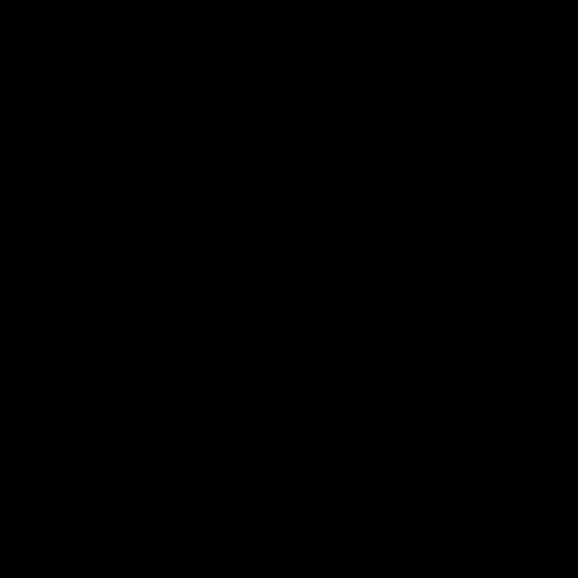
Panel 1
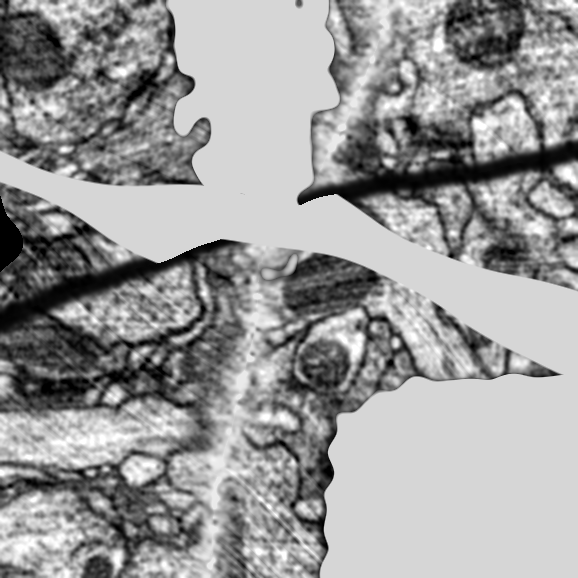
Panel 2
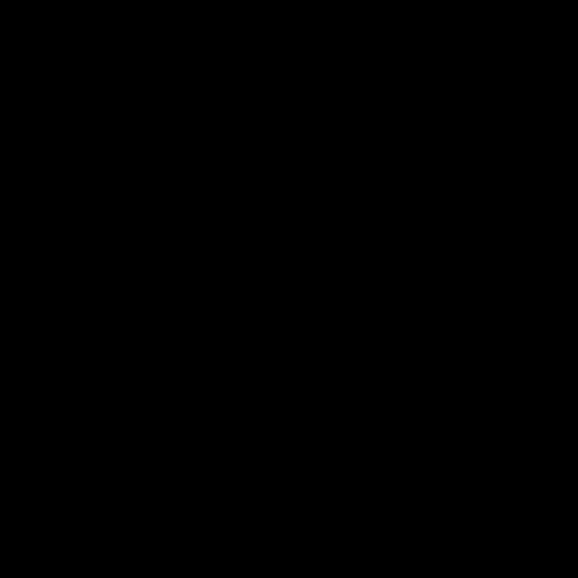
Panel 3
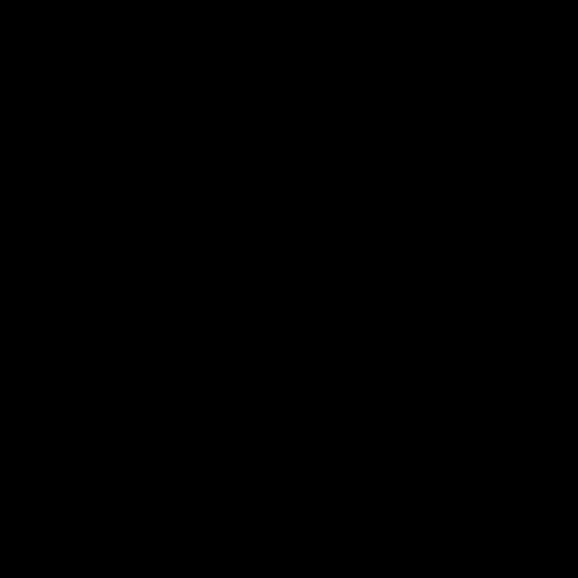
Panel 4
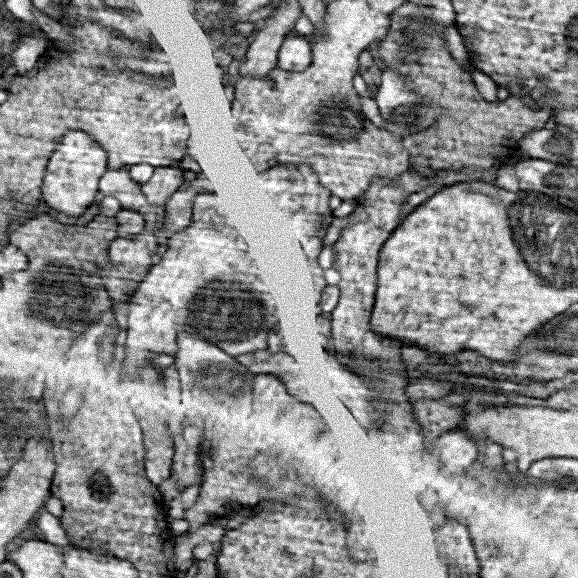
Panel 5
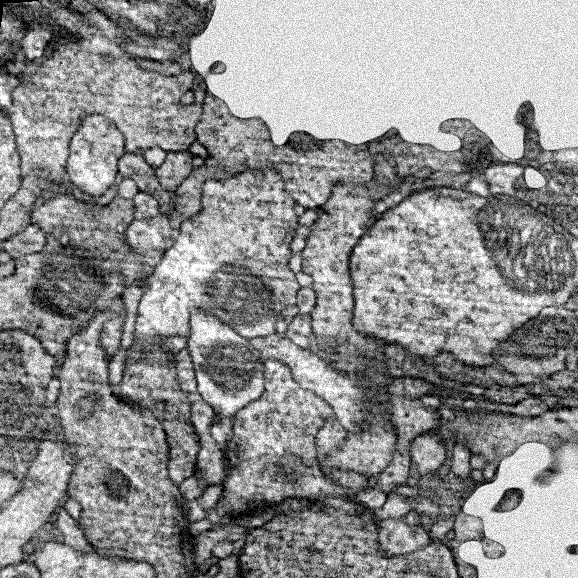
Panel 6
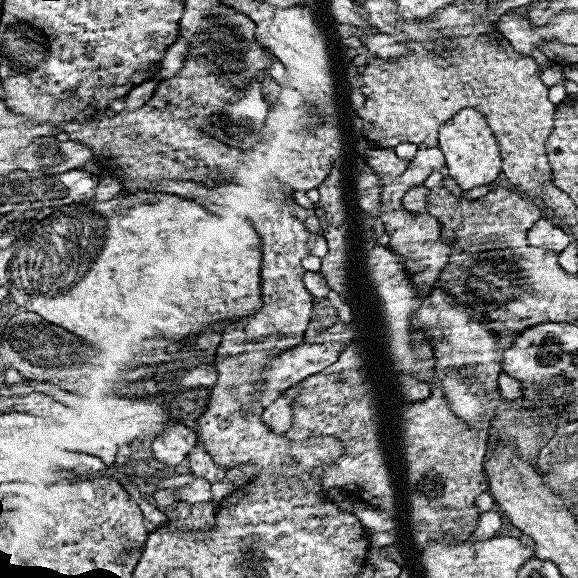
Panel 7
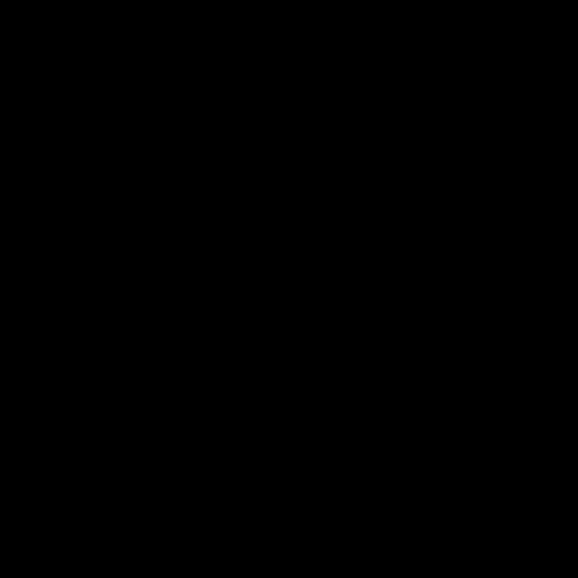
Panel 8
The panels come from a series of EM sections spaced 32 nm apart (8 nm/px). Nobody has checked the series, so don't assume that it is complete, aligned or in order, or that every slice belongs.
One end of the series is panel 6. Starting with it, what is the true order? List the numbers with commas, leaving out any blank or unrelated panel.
6, 5, 7, 2

